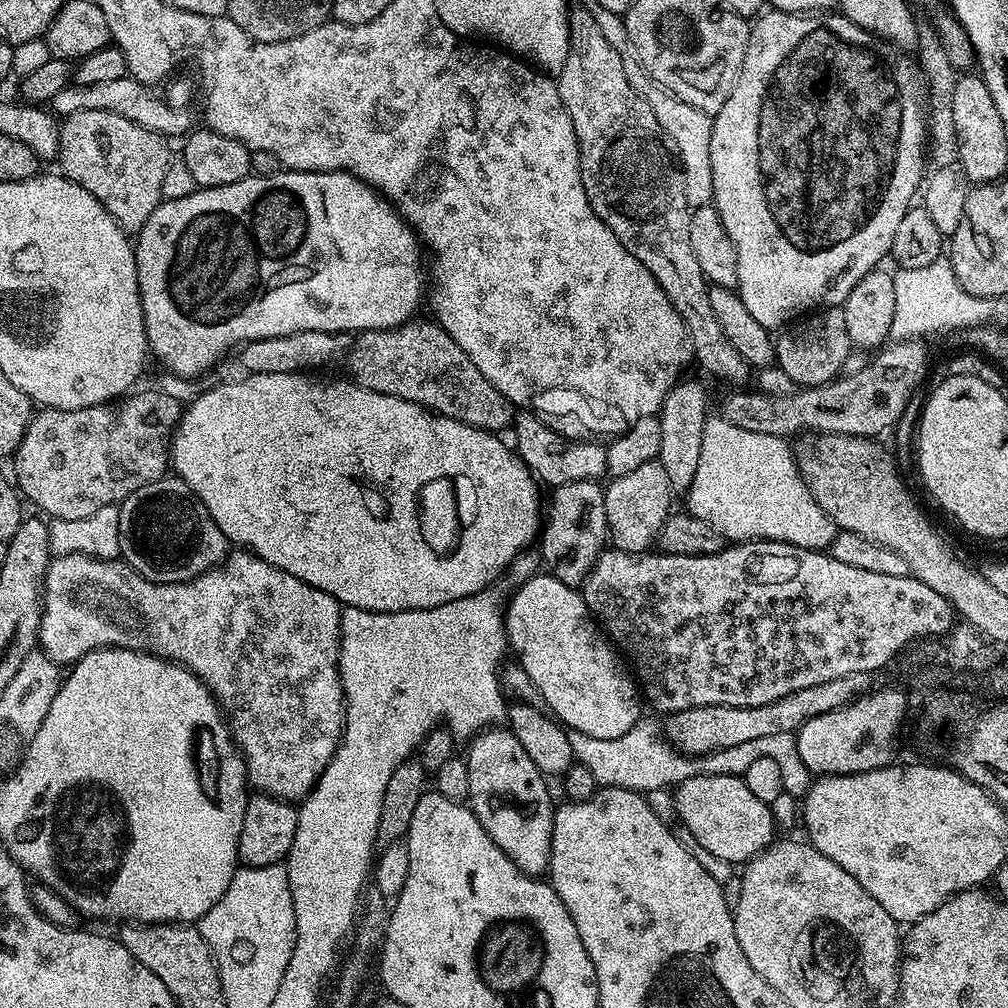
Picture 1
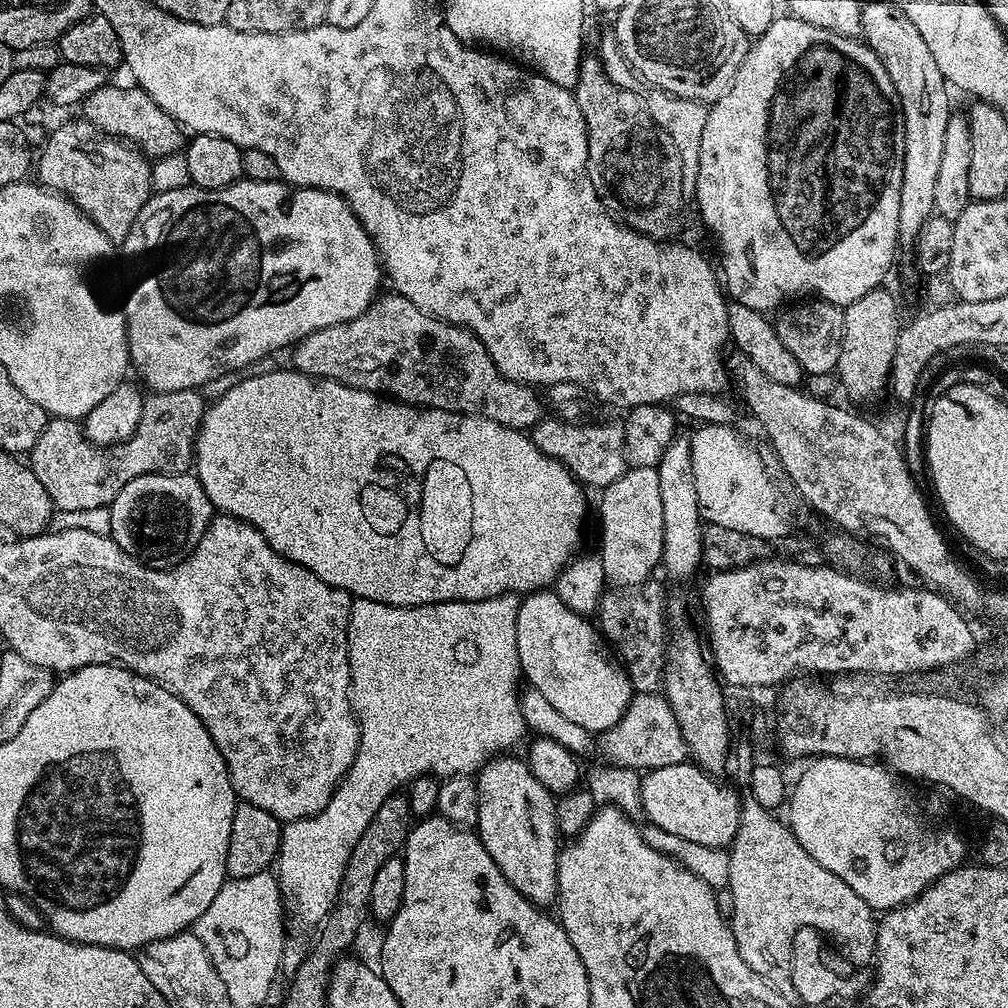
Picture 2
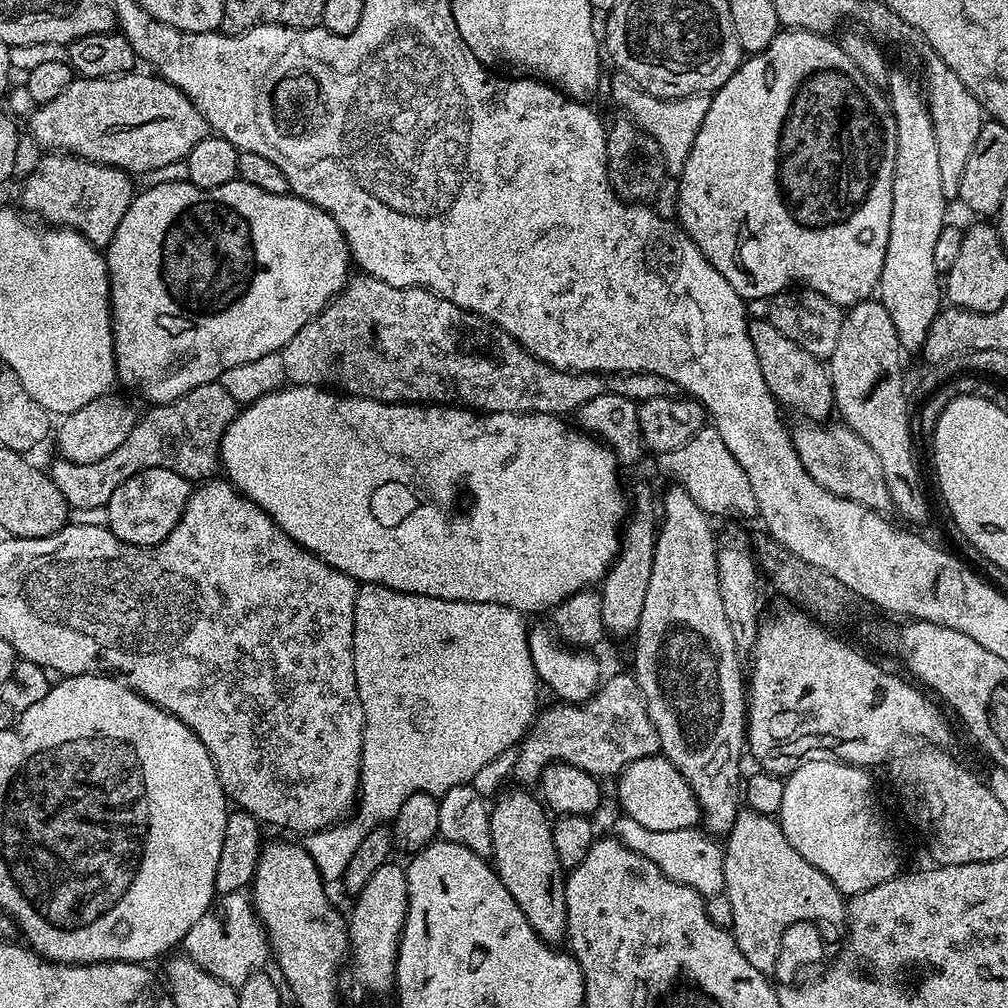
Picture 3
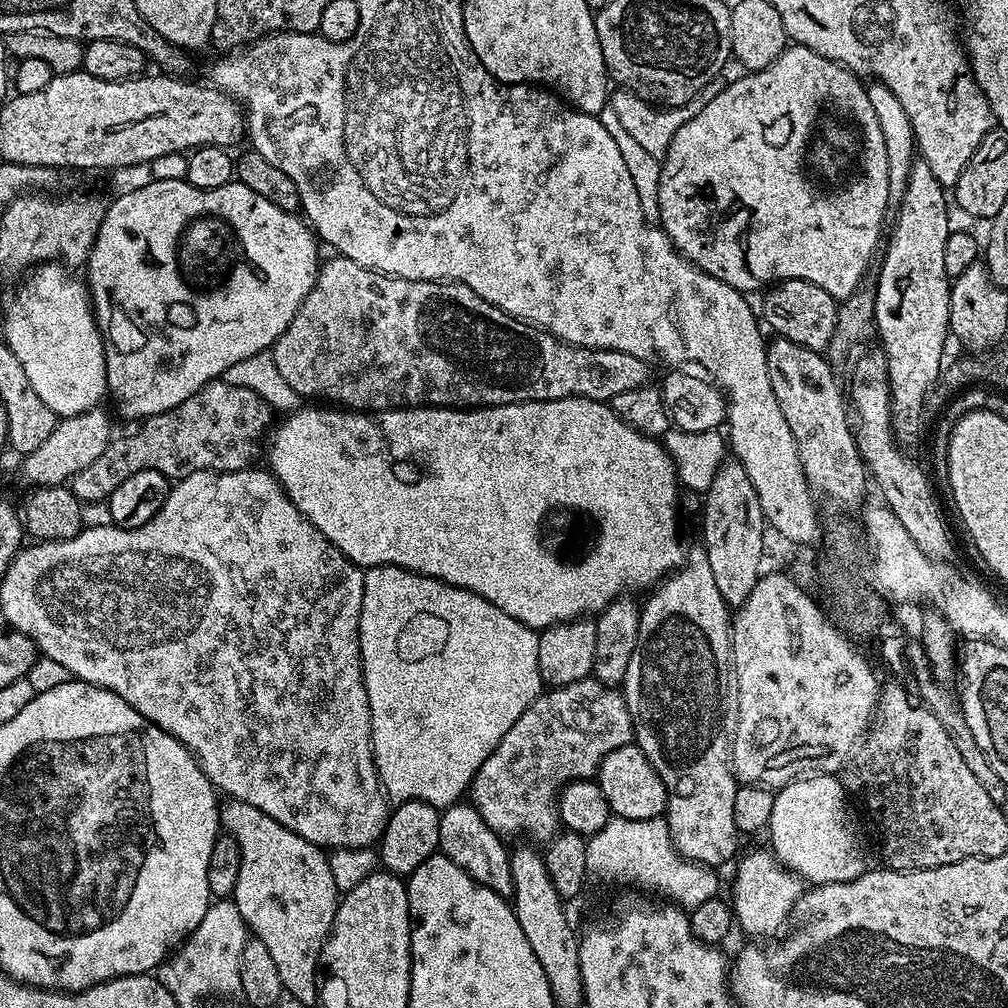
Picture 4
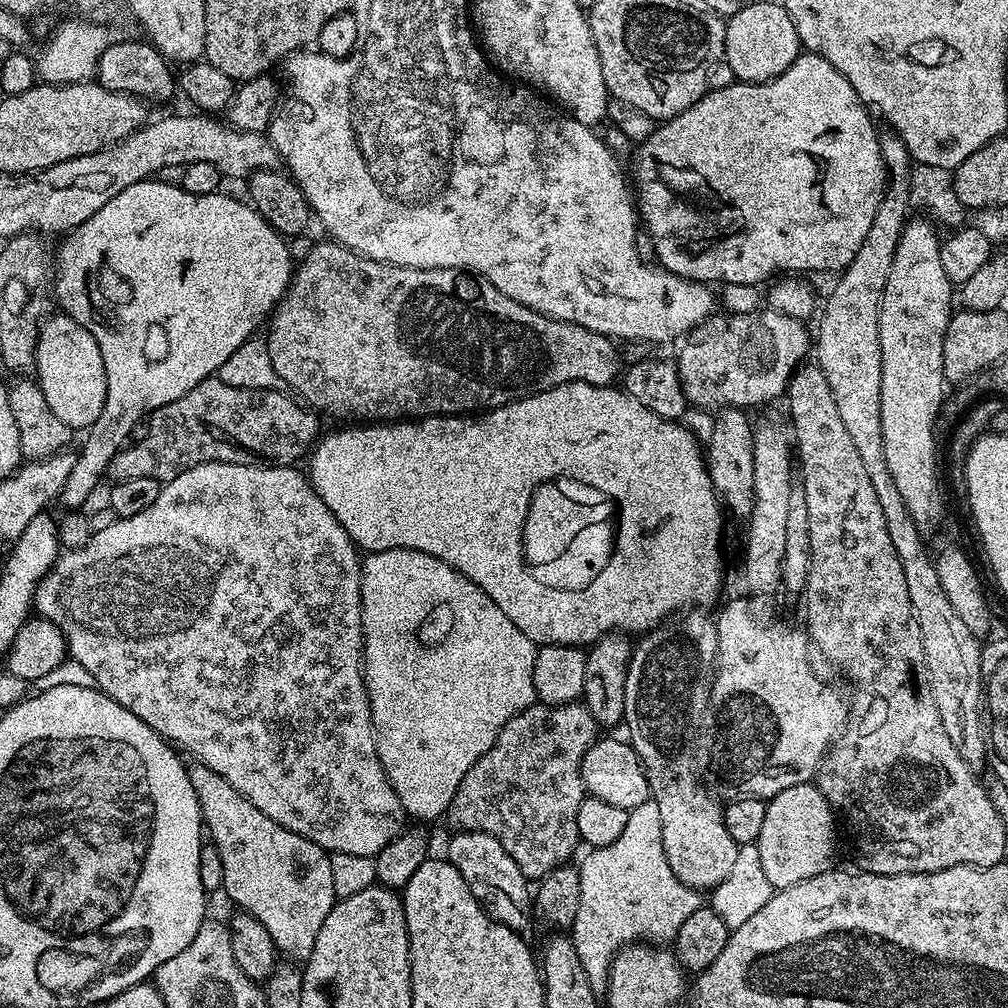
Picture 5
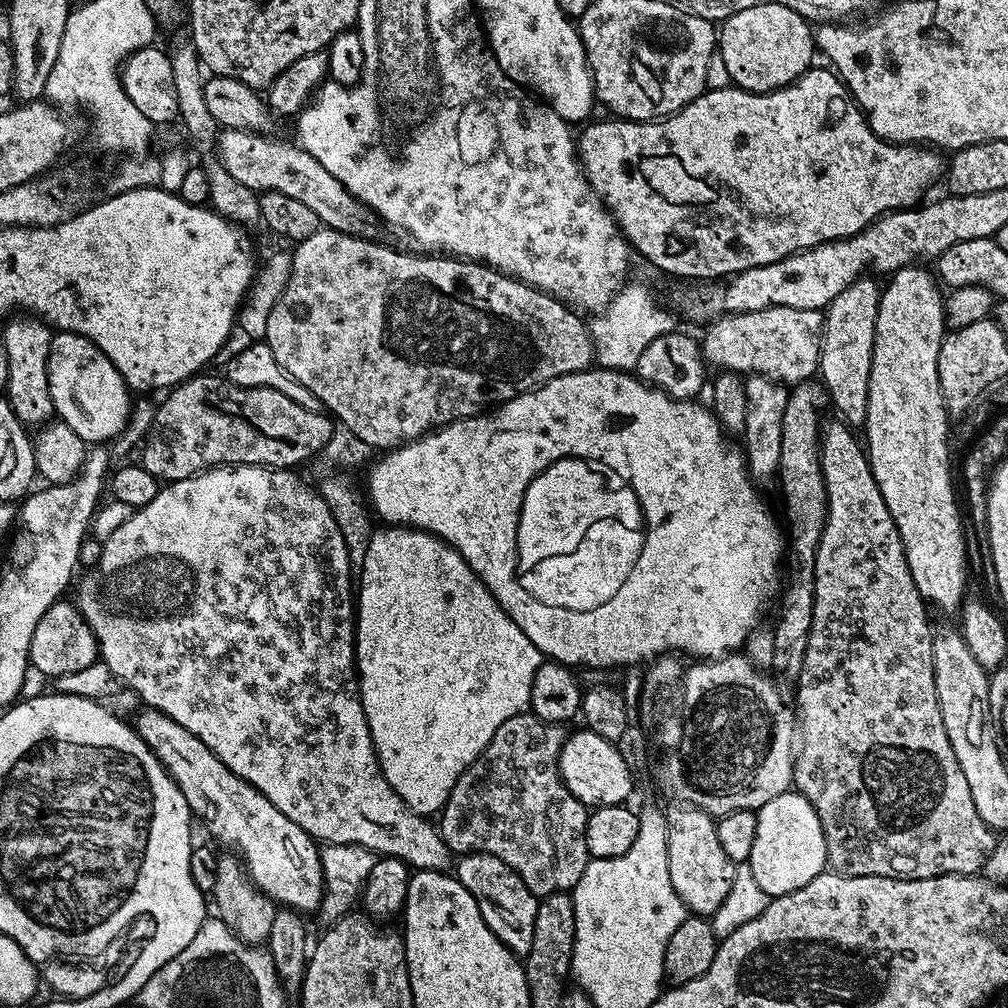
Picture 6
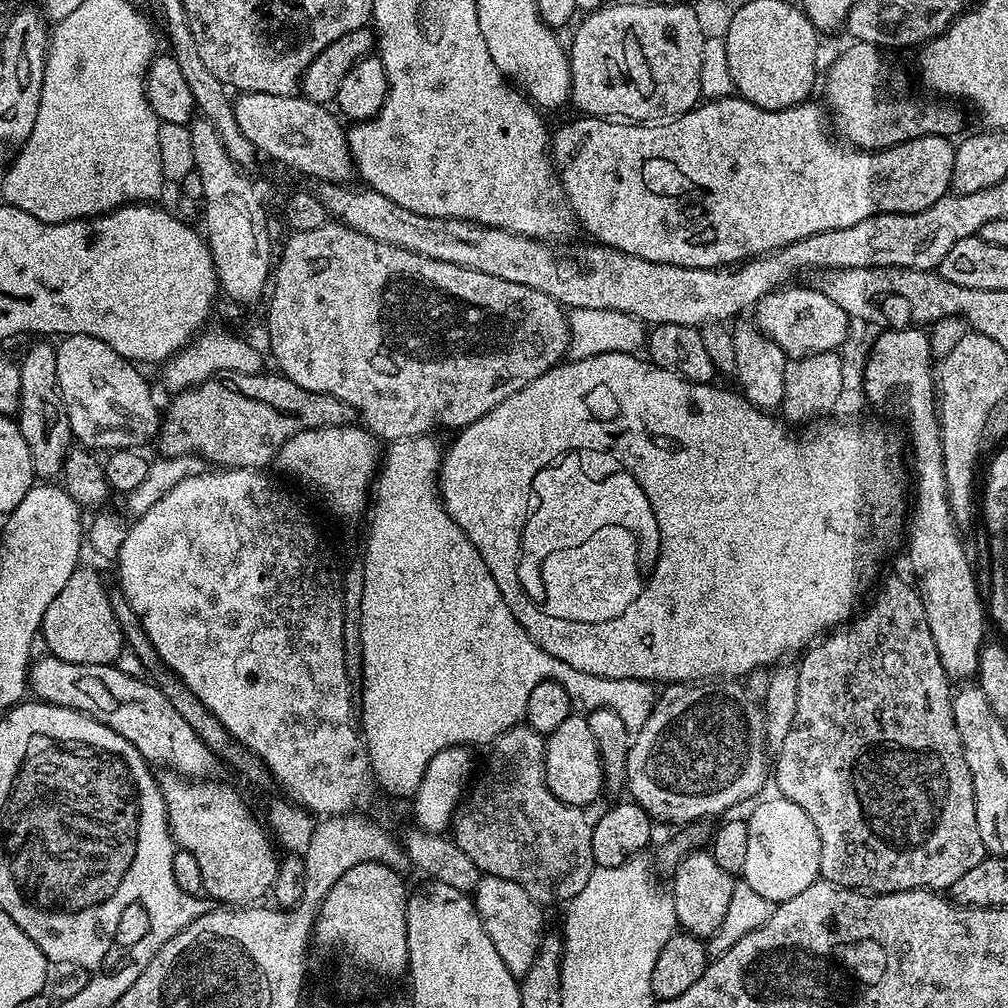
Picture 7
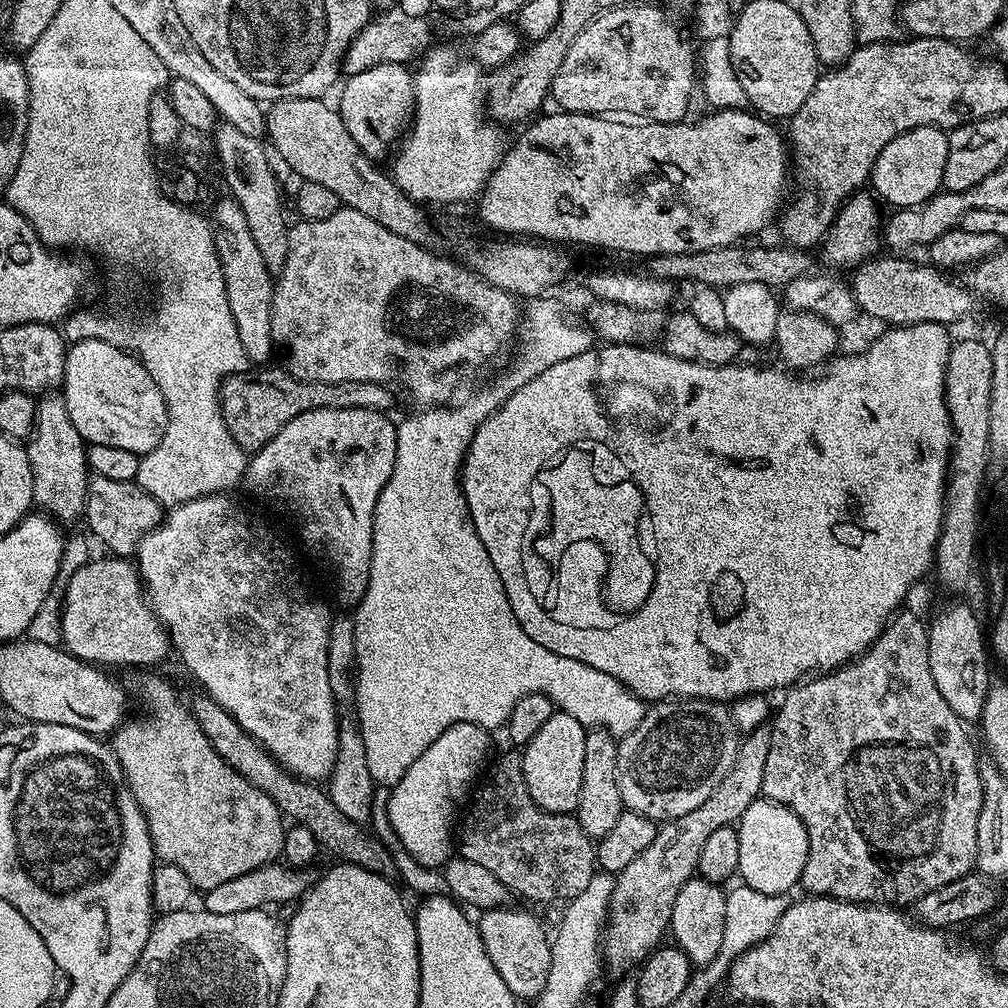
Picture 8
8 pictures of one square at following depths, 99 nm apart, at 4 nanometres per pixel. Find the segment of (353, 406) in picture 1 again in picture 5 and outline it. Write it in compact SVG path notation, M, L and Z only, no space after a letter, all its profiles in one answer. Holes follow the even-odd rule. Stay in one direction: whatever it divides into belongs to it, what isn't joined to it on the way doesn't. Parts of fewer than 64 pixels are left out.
M570 382L562 386L554 386L545 392L535 392L533 396L523 396L520 400L511 400L509 404L504 404L501 408L485 411L475 418L465 414L462 416L409 418L399 422L368 422L363 426L348 426L352 428L344 428L341 432L332 432L329 436L327 434L321 435L307 457L307 460L309 460L308 468L306 467L306 475L312 481L312 489L319 494L322 502L334 514L334 518L338 518L338 522L344 527L346 534L357 549L370 553L390 550L391 548L409 548L410 550L418 550L422 554L430 554L442 562L451 564L466 578L470 578L470 582L477 584L488 595L490 602L494 602L494 606L498 606L498 610L502 610L502 614L506 614L506 618L510 618L510 622L514 622L514 626L518 626L518 630L522 630L522 634L526 634L526 638L530 638L533 644L537 646L545 644L591 646L601 636L609 634L633 634L632 632L643 634L649 632L652 628L657 628L659 624L663 624L673 614L679 613L681 610L692 610L697 606L708 606L704 604L712 604L720 596L720 587L724 584L724 556L720 553L720 535L724 532L724 516L726 517L726 512L722 507L720 497L717 496L715 486L708 476L705 449L702 447L701 442L699 444L696 441L695 434L690 429L683 428L682 425L683 423L667 420L650 410L646 410L646 406L642 406L642 402L638 402L631 394L625 392L623 387L606 384L594 386L586 382ZM536 588L538 591L544 592L544 604L536 604Z

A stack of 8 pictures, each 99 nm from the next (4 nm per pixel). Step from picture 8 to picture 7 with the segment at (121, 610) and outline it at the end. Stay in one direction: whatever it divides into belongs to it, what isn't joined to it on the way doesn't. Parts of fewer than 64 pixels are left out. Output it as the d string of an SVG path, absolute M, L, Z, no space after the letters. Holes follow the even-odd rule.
M78 566L70 574L70 582L58 590L58 598L50 602L40 623L39 633L44 636L51 655L70 664L111 664L122 651L124 636L115 620L108 601L109 589L92 568Z

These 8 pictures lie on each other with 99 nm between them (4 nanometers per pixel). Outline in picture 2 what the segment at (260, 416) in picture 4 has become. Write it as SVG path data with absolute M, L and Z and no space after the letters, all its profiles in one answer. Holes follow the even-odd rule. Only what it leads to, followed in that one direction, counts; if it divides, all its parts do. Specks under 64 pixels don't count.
M195 388L149 395L144 401L138 430L126 442L98 448L84 437L81 425L74 420L49 419L30 453L30 467L52 499L53 509L91 510L109 507L118 490L134 478L161 472L188 472L196 454L196 435L204 421L206 401Z

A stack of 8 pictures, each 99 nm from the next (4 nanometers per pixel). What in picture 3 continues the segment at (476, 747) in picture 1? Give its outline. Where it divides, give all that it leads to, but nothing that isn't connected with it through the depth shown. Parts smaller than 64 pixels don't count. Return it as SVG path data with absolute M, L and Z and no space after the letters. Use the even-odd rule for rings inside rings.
M516 790L520 792L504 792L497 798L496 804L491 805L490 811L492 817L490 818L490 834L492 835L492 855L490 857L491 863L496 869L498 878L502 882L502 886L506 886L506 890L510 890L510 898L514 898L514 902L518 902L518 910L522 910L522 914L526 914L526 922L530 922L530 926L539 936L547 943L553 946L559 945L568 935L568 907L566 906L566 886L564 885L566 879L566 869L562 866L562 862L558 858L558 850L554 850L554 834L552 833L553 821L550 819L549 813L546 811L545 805L541 803L535 795L531 796L531 791Z

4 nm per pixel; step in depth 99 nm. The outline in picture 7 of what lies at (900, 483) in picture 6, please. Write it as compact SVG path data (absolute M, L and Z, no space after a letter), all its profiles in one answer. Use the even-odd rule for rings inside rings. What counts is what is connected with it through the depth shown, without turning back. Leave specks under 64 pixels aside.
M907 327L892 328L873 339L865 364L862 396L872 404L884 404L892 395L900 396L900 408L908 415L908 452L912 455L910 480L914 485L910 519L906 524L908 564L916 575L915 583L926 610L926 622L930 622L930 634L934 634L934 646L944 673L956 681L963 676L977 675L980 650L986 642L986 604L982 599L981 585L980 588L976 585L968 552L960 542L960 530L948 505L938 396L934 391L932 342L923 327Z

